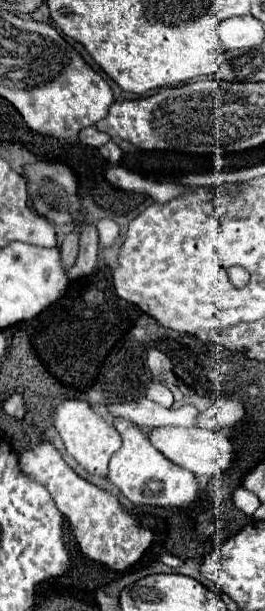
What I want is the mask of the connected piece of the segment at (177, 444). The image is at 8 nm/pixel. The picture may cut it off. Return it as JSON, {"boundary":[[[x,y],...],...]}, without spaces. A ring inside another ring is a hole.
{"boundary":[[[158,427],[148,437],[162,455],[166,455],[172,463],[192,471],[194,475],[216,477],[236,463],[236,445],[222,431],[210,431],[210,429],[198,429],[198,427],[192,427],[192,429]]]}

